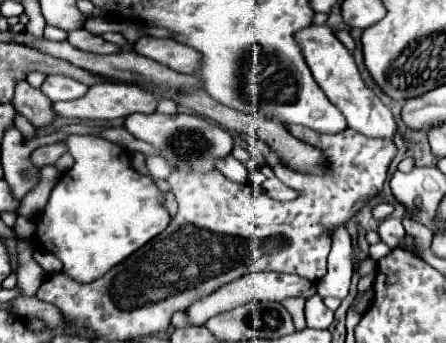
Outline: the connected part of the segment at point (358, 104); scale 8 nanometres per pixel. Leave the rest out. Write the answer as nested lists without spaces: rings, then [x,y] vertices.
[[[312,25],[302,31],[300,35],[300,51],[304,55],[304,61],[308,61],[308,67],[316,79],[316,83],[322,87],[330,103],[334,103],[342,115],[348,121],[348,127],[354,131],[360,131],[366,137],[376,139],[394,139],[398,133],[396,119],[392,111],[364,85],[354,59],[350,51],[336,39],[330,27],[326,25]]]

